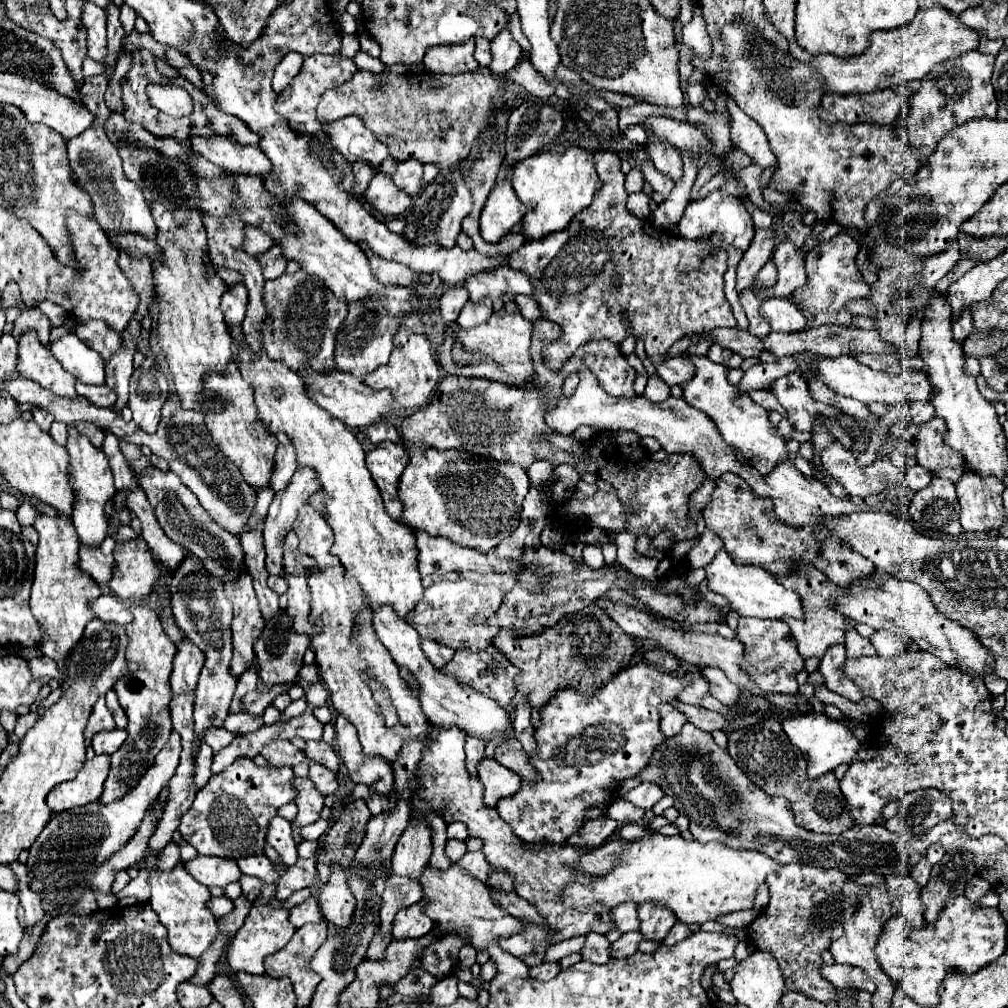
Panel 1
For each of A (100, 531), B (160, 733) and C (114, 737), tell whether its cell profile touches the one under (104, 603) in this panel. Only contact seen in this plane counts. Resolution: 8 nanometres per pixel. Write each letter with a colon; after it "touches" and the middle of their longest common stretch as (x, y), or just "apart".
A: apart
B: touches (130, 613)
C: apart

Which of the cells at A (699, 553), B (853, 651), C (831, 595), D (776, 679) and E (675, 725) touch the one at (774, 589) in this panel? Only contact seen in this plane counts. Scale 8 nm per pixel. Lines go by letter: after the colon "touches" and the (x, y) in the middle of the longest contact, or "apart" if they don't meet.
A: touches (714, 556)
B: apart
C: touches (799, 598)
D: touches (761, 618)
E: apart

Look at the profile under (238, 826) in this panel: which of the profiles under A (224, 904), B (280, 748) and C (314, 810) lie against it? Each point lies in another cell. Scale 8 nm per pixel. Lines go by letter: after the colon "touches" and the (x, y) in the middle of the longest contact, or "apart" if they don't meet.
A: apart
B: touches (280, 766)
C: touches (295, 788)

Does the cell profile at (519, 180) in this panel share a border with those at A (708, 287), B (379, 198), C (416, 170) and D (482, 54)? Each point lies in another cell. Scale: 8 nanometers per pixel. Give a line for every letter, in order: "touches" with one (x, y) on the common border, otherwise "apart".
A: touches (582, 210)
B: apart
C: apart
D: apart

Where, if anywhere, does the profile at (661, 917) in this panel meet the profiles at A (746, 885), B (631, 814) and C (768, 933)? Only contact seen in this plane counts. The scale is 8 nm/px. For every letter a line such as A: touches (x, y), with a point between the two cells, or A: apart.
A: touches (664, 905)
B: apart
C: apart

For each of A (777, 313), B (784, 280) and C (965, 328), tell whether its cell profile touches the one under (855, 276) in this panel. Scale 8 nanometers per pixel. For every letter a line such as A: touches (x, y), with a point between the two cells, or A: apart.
A: touches (804, 315)
B: touches (806, 277)
C: apart

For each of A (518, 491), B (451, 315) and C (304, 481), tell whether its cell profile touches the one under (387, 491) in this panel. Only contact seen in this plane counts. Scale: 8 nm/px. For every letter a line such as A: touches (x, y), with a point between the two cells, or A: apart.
A: touches (398, 484)
B: apart
C: apart

